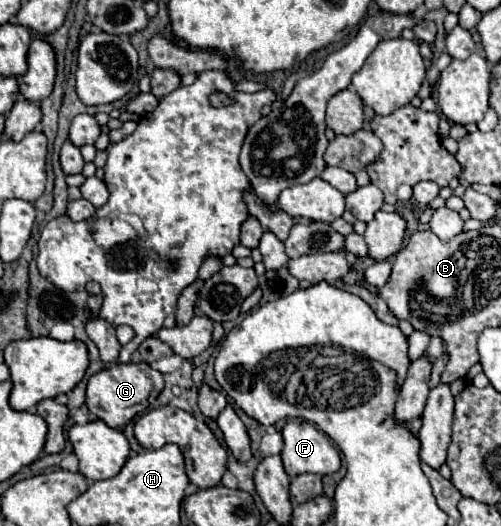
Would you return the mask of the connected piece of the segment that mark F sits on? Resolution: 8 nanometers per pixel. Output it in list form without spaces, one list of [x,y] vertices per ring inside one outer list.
[[[288,421],[282,429],[282,461],[290,477],[302,473],[330,475],[340,469],[340,453],[328,435],[308,421]]]

